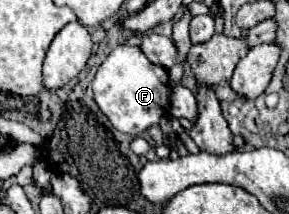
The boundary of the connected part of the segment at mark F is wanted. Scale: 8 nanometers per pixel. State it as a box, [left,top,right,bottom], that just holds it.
[93,45,169,137]

